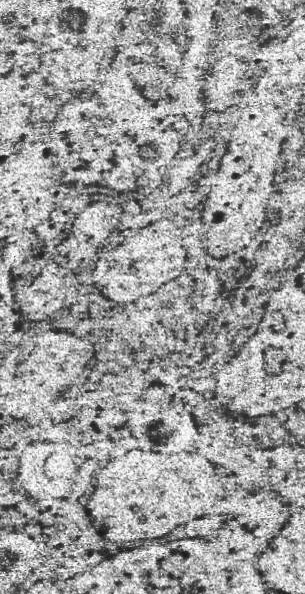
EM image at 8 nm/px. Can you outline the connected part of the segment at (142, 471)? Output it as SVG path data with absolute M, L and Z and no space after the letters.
M154 448L132 450L104 466L88 500L88 516L92 526L108 542L154 540L202 516L214 500L214 486L216 470L200 458Z

